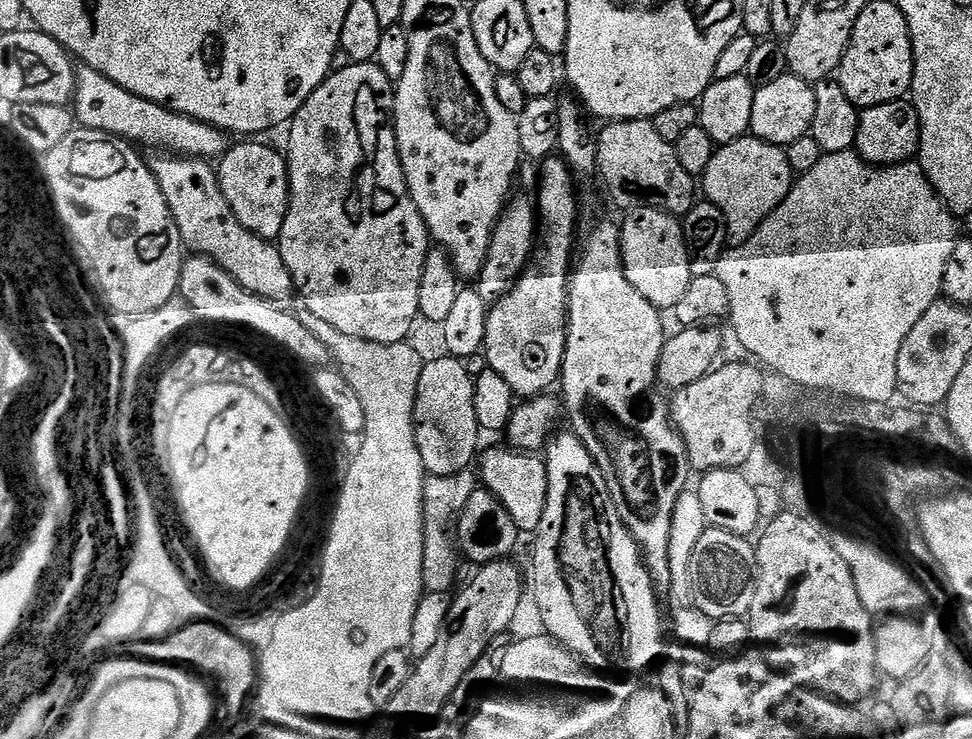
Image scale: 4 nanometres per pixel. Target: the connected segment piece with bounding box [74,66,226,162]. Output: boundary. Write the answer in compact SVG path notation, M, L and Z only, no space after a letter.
M87 66L76 68L76 95L74 115L79 127L102 130L111 136L119 136L133 145L145 144L152 150L163 150L177 156L194 156L209 162L215 161L226 151L225 133L213 124L203 124L184 116L181 112L171 112L161 104L150 102L106 78L98 70Z

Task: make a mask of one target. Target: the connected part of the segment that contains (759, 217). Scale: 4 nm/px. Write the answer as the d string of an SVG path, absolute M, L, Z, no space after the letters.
M749 134L743 136L741 140L735 140L729 144L722 144L717 147L715 154L710 158L710 166L706 166L704 171L702 192L703 195L704 192L708 195L705 197L711 203L718 206L718 210L722 210L722 214L726 218L726 226L728 227L728 243L735 246L737 244L745 244L754 235L760 223L784 201L786 194L790 194L793 183L794 173L788 161L787 151L779 144L771 144Z

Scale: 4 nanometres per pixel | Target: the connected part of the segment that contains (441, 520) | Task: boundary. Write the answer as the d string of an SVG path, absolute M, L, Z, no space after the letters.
M471 470L454 475L428 476L424 482L424 548L423 582L429 593L440 594L448 591L458 572L460 559L458 522L470 494L477 491L478 478Z

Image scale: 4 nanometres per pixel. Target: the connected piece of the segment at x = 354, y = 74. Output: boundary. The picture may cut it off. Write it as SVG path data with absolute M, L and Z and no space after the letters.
M375 62L366 64L350 63L344 70L338 70L327 76L306 98L306 102L290 121L288 132L288 213L278 237L278 247L282 254L282 262L286 262L286 270L290 270L292 282L298 296L304 299L303 307L314 313L322 322L342 330L342 334L350 334L350 338L362 338L366 342L379 344L405 343L410 325L420 315L418 306L418 290L422 286L422 270L430 251L428 227L414 202L408 189L408 183L402 170L400 151L396 145L396 129L392 123L392 102L394 84L382 74Z

